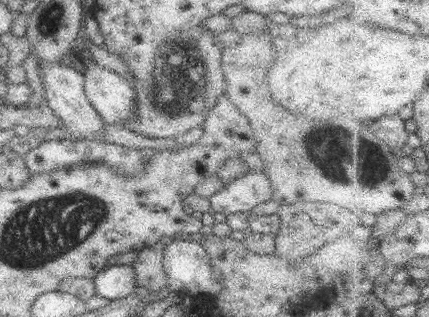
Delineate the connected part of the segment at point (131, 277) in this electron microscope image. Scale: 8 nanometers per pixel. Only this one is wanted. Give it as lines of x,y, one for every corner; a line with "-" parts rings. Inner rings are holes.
109,265
94,279
97,296
117,300
134,292
137,278
131,265

